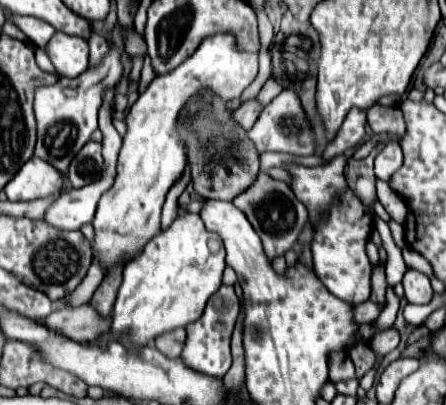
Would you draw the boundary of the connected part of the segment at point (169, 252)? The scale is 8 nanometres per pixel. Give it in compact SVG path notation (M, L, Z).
M188 213L178 216L166 230L154 236L144 250L124 266L122 286L116 296L114 312L112 312L112 338L128 346L130 350L138 350L154 342L156 336L170 332L178 326L186 326L194 322L204 312L204 306L220 286L224 274L224 242L218 234L208 232L200 214Z

